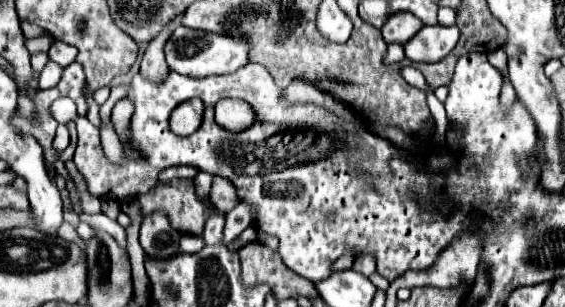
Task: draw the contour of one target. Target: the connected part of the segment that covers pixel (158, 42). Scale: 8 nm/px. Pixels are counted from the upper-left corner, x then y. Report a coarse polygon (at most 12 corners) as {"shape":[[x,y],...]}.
{"shape":[[175,18],[155,40],[149,42],[139,74],[161,82],[169,74],[163,44],[175,26]]}

